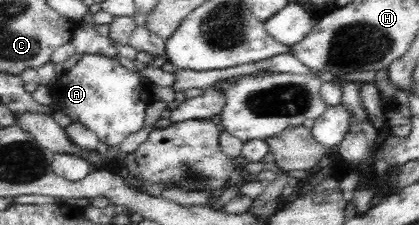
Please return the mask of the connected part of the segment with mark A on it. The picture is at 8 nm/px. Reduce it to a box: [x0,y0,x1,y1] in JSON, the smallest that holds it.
[52,54,151,147]

